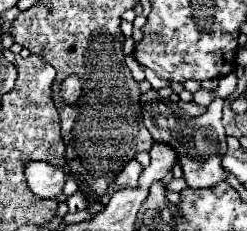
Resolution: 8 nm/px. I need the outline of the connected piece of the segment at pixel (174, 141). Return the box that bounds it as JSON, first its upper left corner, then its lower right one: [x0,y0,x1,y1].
[143,90,227,188]

